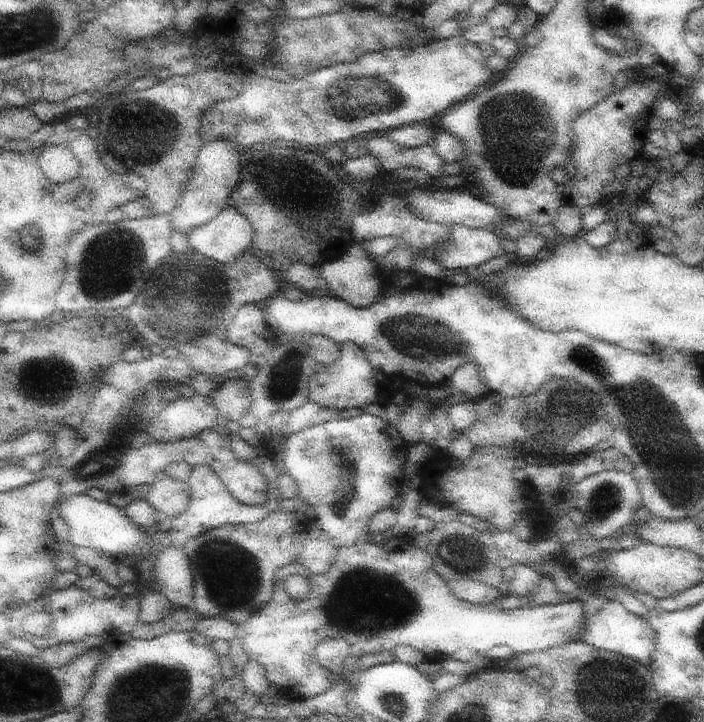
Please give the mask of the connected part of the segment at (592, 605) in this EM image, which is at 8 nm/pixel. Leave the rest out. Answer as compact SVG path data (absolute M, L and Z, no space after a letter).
M589 594L584 599L585 627L579 640L597 649L630 657L649 668L657 647L657 636L650 623L632 614L620 601L594 594Z

